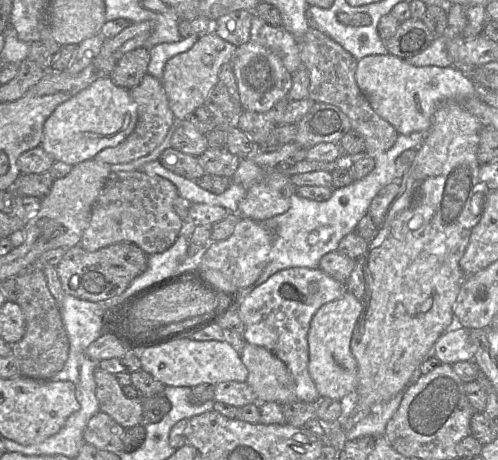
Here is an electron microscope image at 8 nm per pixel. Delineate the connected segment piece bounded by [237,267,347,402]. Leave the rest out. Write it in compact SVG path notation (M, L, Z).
M294 267L272 275L253 289L237 308L245 327L244 340L266 348L286 365L294 380L295 393L299 401L317 402L320 399L308 371L307 338L312 317L322 305L339 299L346 291L345 284L333 279L319 268Z

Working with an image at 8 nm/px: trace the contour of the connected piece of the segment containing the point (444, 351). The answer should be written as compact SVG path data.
M451 325L436 341L432 355L441 363L451 365L474 360L474 347L469 330L460 325Z

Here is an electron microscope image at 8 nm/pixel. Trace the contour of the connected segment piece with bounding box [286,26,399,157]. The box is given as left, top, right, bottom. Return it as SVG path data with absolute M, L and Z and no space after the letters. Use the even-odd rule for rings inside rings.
M310 26L301 40L295 39L292 46L287 46L287 69L294 74L304 66L310 77L308 98L316 103L326 103L340 108L350 119L352 129L358 131L365 139L366 151L373 157L389 150L396 142L399 133L386 120L381 118L370 105L365 94L357 85L355 73L358 60L347 52L340 44Z

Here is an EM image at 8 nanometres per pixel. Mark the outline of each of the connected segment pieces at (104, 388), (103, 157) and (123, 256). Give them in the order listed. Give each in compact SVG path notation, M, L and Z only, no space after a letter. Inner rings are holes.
M96 368L94 371L99 411L107 414L124 429L143 424L142 397L127 398L115 376Z
M146 74L142 81L130 90L137 105L138 119L132 133L119 145L100 151L94 158L109 165L129 163L151 153L165 139L174 124L174 114L170 109L167 94L161 80Z
M116 243L95 252L85 251L81 245L73 246L56 266L62 289L79 300L100 302L123 293L131 282L148 267L149 255L137 245Z

